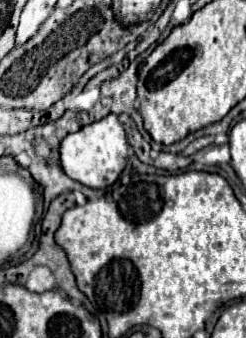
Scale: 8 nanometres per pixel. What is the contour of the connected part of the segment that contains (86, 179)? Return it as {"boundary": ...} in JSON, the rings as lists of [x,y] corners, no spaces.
{"boundary":[[[107,115],[99,121],[93,121],[85,127],[81,127],[77,133],[69,133],[63,141],[61,141],[61,165],[63,171],[91,187],[91,189],[103,189],[109,187],[117,181],[117,177],[121,175],[121,171],[125,169],[129,157],[129,143],[127,143],[127,135],[125,129],[121,125],[121,121],[117,119],[117,115]]]}

